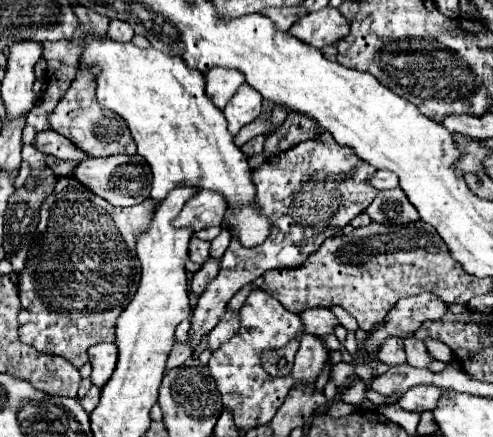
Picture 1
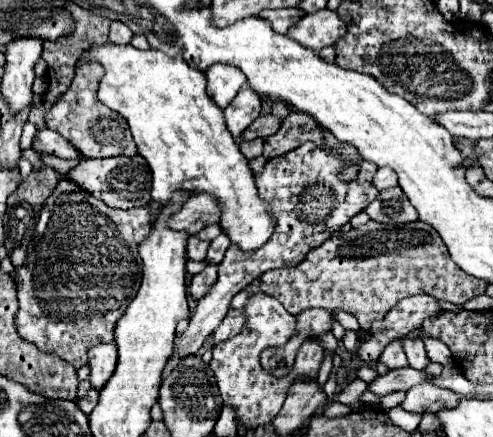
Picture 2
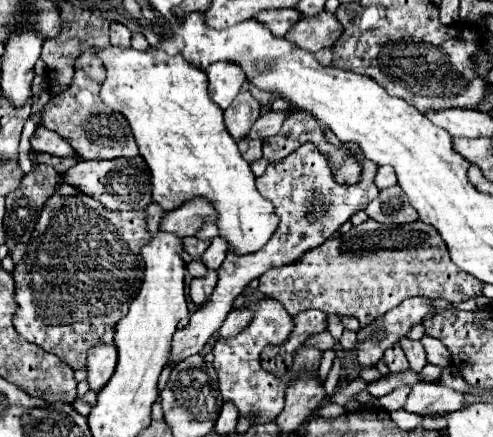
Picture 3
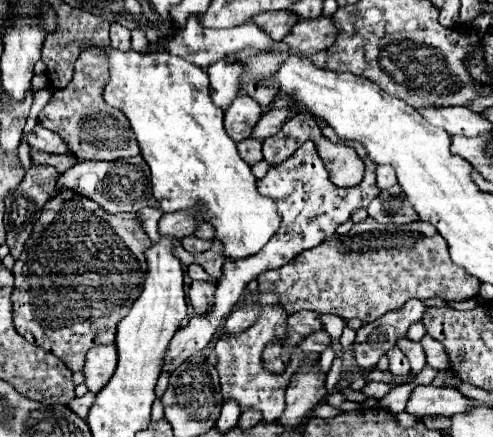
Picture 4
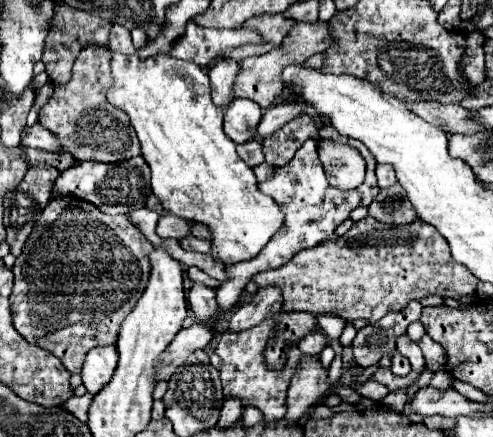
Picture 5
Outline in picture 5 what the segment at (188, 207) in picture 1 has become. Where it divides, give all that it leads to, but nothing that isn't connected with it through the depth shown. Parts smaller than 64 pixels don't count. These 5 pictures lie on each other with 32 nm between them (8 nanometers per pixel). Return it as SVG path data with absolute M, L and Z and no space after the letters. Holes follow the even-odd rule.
M166 214L166 216L160 216L158 226L156 226L156 234L162 240L166 240L166 238L180 240L180 238L190 234L190 226L188 226L188 222L184 218L174 216L174 214Z

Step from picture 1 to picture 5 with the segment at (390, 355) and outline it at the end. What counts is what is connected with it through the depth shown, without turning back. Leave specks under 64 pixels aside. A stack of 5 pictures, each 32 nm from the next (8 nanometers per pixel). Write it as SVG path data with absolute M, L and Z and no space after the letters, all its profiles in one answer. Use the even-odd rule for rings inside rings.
M394 350L392 352L392 368L390 368L396 376L406 376L412 368L410 368L410 362L408 362L408 358L404 358L398 350Z

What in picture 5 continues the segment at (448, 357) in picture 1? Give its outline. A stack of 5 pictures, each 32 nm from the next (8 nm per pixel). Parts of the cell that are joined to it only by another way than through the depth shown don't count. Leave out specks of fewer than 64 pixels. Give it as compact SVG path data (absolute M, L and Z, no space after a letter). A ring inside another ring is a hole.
M424 334L420 340L418 340L418 346L422 348L422 354L426 358L426 368L430 368L432 372L438 372L438 370L444 370L446 366L446 356L444 356L444 348L434 342L428 334Z

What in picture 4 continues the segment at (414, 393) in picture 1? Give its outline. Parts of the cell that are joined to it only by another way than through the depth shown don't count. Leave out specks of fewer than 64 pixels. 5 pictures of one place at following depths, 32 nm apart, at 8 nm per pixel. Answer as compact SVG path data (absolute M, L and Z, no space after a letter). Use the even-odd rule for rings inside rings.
M416 386L410 394L406 412L426 418L426 416L454 416L460 412L470 412L476 406L470 398L462 396L456 388L436 388L436 386Z

